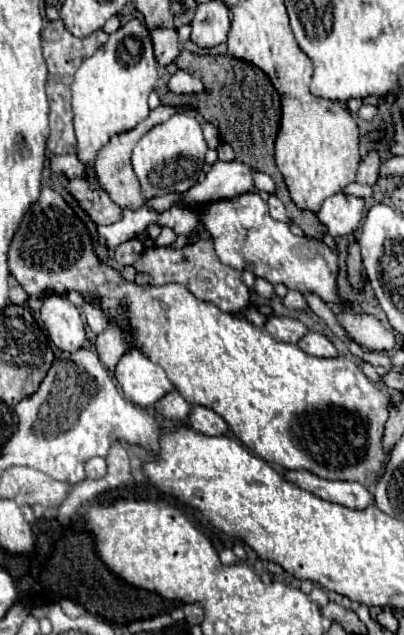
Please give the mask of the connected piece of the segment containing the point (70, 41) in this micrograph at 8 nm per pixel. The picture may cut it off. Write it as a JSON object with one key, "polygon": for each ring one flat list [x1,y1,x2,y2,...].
{"polygon":[[48,21,46,27,42,29,42,49,44,49,44,61,48,65,48,83,46,83,46,95,50,103,50,137,48,137,48,149,54,155,64,155,68,153,68,147,76,147,76,135,72,129,72,109,70,109,70,85,74,81,74,73,82,65,84,59,96,53,96,47,100,49,108,41,108,35,100,29,92,33,90,37,78,39,74,37,64,23,58,21]]}

